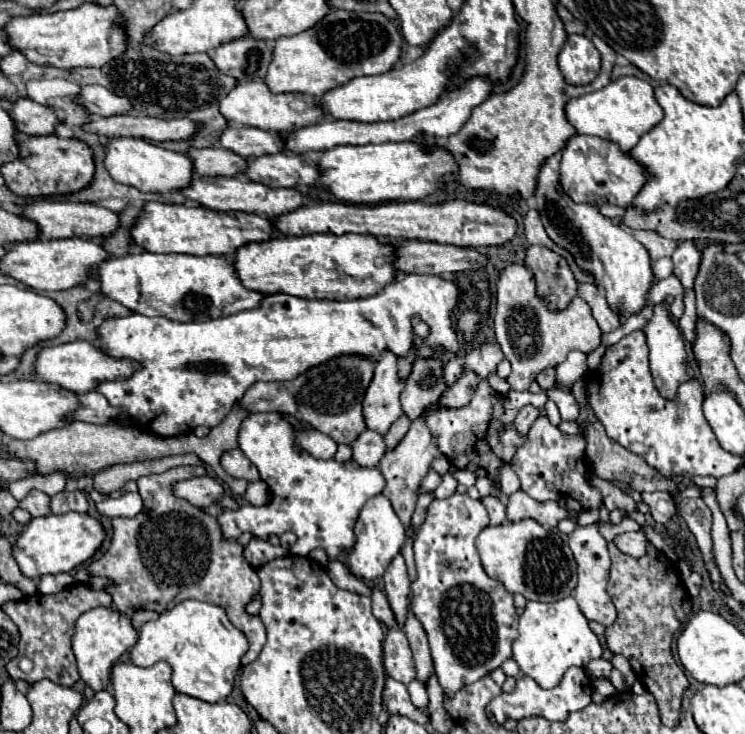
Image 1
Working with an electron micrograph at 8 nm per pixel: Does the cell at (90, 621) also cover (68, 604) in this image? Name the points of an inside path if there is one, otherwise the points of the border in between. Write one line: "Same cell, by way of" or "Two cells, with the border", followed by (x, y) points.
Two cells, with the border (80, 683), (76, 656), (72, 649), (76, 621), (78, 621), (80, 615), (90, 611), (90, 609), (113, 606)

